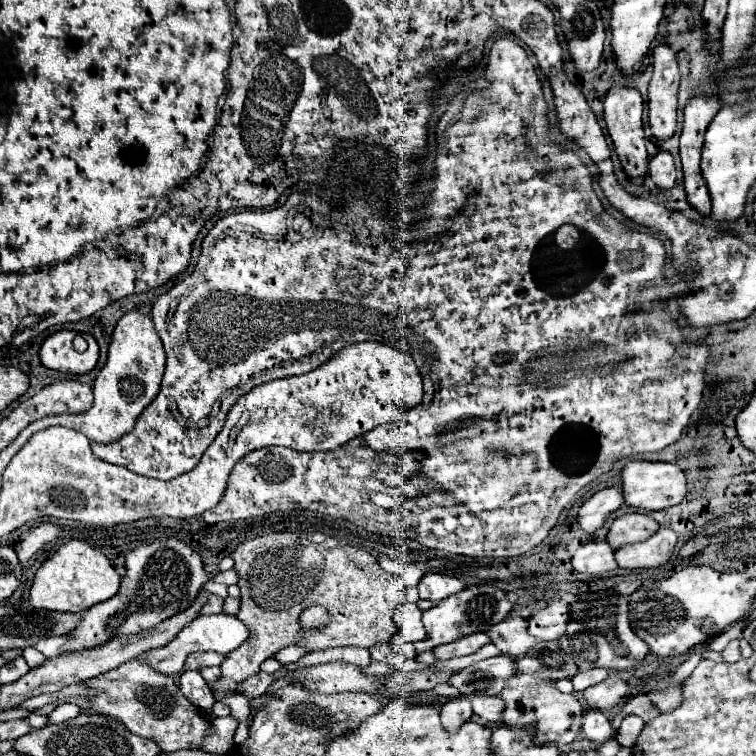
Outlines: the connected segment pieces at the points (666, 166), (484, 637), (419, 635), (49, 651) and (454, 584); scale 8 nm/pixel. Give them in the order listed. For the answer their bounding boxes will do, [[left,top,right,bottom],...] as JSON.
[[648,150,676,190],[434,632,490,660],[394,602,426,642],[34,636,68,658],[418,574,466,602]]

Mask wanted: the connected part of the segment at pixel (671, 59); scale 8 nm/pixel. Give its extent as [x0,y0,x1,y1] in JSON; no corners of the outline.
[648,44,680,140]

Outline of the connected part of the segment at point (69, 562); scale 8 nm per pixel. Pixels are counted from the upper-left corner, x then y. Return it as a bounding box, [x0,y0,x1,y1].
[30,540,120,612]

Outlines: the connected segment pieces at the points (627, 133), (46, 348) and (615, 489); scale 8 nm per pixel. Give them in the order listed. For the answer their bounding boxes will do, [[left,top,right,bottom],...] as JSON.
[[604,84,648,182],[40,330,98,374],[578,486,624,534]]

